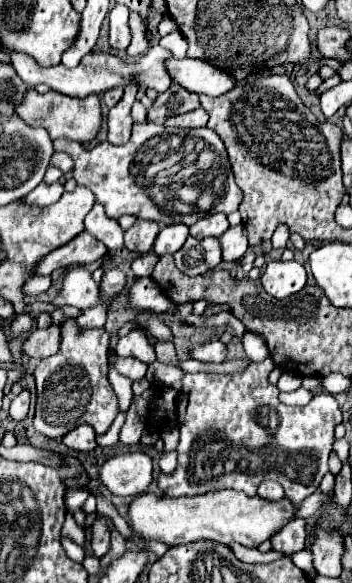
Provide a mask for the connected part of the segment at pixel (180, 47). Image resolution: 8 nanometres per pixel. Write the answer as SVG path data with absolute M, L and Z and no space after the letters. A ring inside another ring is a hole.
M176 31L176 33L170 33L170 35L162 37L160 39L160 47L164 47L166 51L170 51L174 57L182 59L182 57L186 57L186 47L188 45L186 45L184 35L180 31Z

